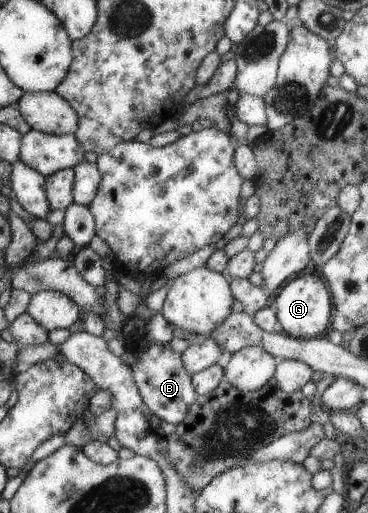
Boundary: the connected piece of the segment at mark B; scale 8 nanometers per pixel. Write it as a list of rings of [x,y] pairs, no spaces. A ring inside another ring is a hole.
[[[148,344],[140,354],[136,354],[136,362],[132,364],[132,378],[136,389],[157,422],[164,422],[171,425],[180,424],[188,412],[188,406],[194,402],[196,394],[192,384],[191,376],[184,372],[180,354],[172,352],[167,344]]]

